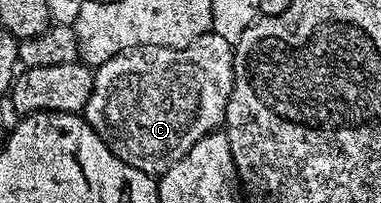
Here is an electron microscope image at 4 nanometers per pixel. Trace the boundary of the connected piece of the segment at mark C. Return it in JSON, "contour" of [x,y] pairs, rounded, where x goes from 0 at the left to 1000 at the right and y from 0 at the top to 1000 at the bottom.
{"contour":[[[546,158],[493,227],[365,227],[257,310],[247,350],[244,453],[213,547],[215,576],[265,670],[270,714],[328,808],[394,867],[423,867],[517,690],[562,660],[588,616],[585,576],[612,453],[612,212]]]}

